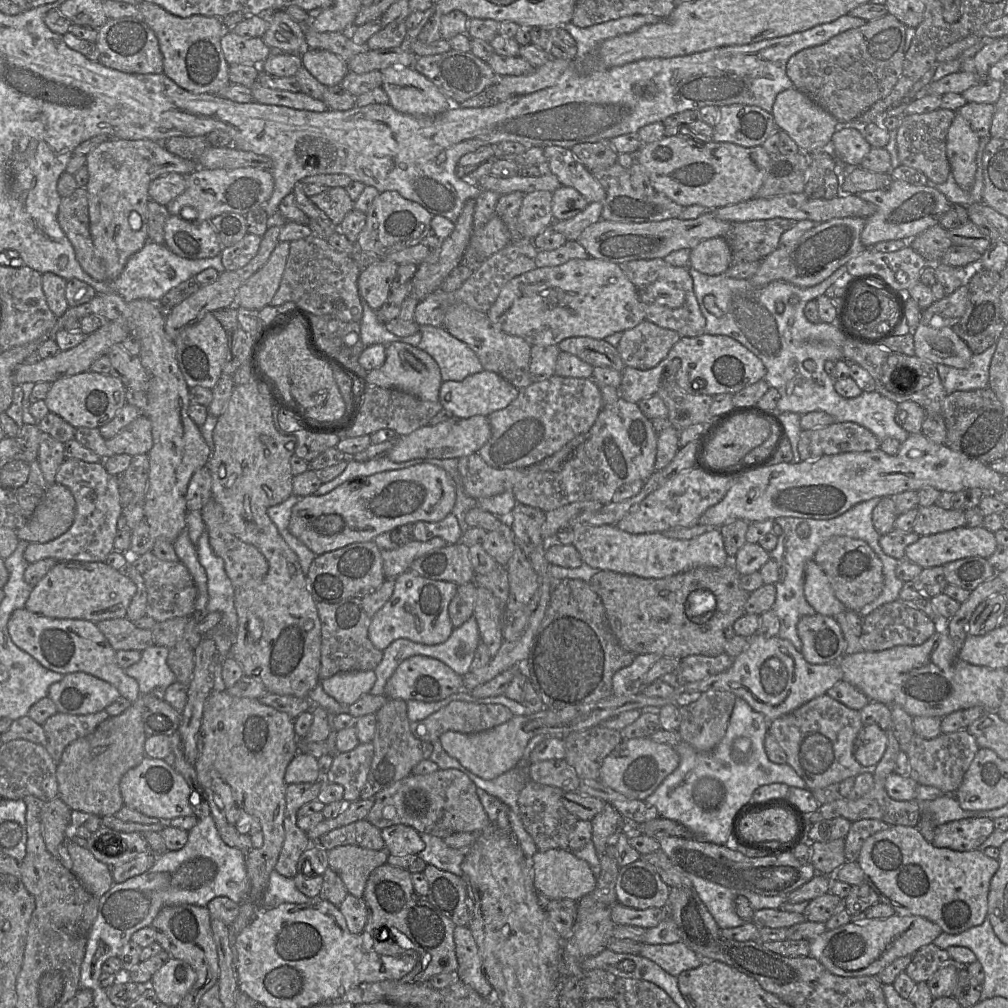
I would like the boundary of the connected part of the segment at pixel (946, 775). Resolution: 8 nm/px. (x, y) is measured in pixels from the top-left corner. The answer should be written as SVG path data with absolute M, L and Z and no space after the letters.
M962 729L953 733L941 733L932 739L914 735L905 752L909 758L909 777L919 785L933 786L945 794L954 794L973 761L979 746L975 738Z

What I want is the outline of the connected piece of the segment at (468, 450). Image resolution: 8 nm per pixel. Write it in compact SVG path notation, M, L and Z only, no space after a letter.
M474 415L469 418L450 416L436 425L428 424L410 434L399 436L388 458L396 463L415 458L460 458L478 452L490 436L491 427L487 416Z

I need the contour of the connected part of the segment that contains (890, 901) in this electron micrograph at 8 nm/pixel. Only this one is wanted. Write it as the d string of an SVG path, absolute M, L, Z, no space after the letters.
M891 825L888 829L879 831L870 836L864 842L860 850L857 863L864 872L864 882L874 890L874 892L878 895L880 902L892 907L895 913L898 915L914 915L924 917L939 925L942 931L948 934L960 934L972 927L981 925L986 920L988 914L988 893L990 882L993 875L999 868L998 860L989 858L979 849L967 852L959 852L948 848L937 848L923 837L917 827L901 825Z

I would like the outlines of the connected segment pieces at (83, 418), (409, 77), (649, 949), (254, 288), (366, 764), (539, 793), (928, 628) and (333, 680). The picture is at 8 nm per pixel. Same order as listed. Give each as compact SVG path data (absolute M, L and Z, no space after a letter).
M86 371L51 383L45 403L50 412L59 415L75 428L100 428L110 422L126 404L126 388L115 376Z
M388 67L381 74L388 104L402 114L435 116L453 106L433 82L412 67Z
M682 941L672 944L643 944L639 955L653 961L665 972L675 977L685 970L700 966L705 961L713 961L712 959L706 959L702 956L699 958L699 956L688 948Z
M279 242L268 261L238 289L235 306L261 310L276 294L287 262L290 242Z
M372 742L359 743L349 752L337 753L333 756L331 768L323 778L326 782L343 786L343 800L348 802L358 800L367 781L373 754Z
M528 780L519 794L519 815L526 832L539 851L549 849L568 850L568 843L578 818L563 804L564 791L560 788Z
M901 600L881 605L862 619L861 645L864 651L882 651L895 646L918 646L936 632L935 622Z
M374 670L368 671L349 671L340 672L329 678L320 681L321 686L326 694L334 698L343 706L350 706L356 702L361 696L370 693L376 681Z

